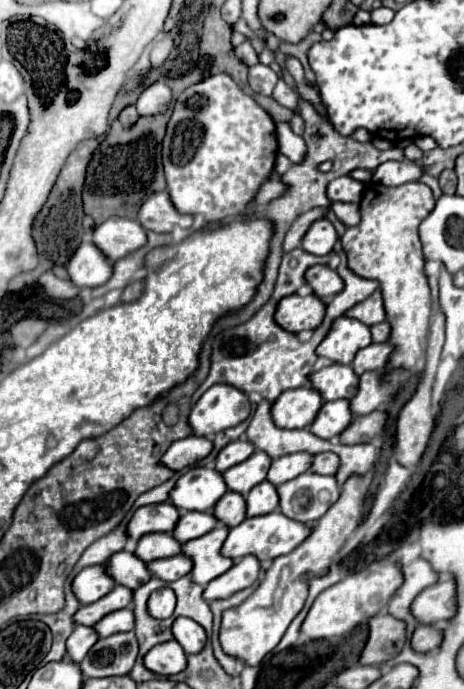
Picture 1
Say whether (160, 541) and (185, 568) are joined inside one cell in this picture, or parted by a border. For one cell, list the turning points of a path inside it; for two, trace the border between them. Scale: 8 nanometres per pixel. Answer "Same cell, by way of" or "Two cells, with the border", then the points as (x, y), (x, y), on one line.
Two cells, with the border (147, 563), (154, 562), (155, 560), (160, 560), (161, 558), (171, 558), (171, 556), (177, 556), (177, 554), (182, 553)

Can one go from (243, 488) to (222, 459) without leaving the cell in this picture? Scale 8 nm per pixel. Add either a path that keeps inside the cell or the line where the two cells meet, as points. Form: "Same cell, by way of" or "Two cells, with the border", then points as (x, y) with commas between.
Two cells, with the border (222, 473), (247, 460), (256, 449)

